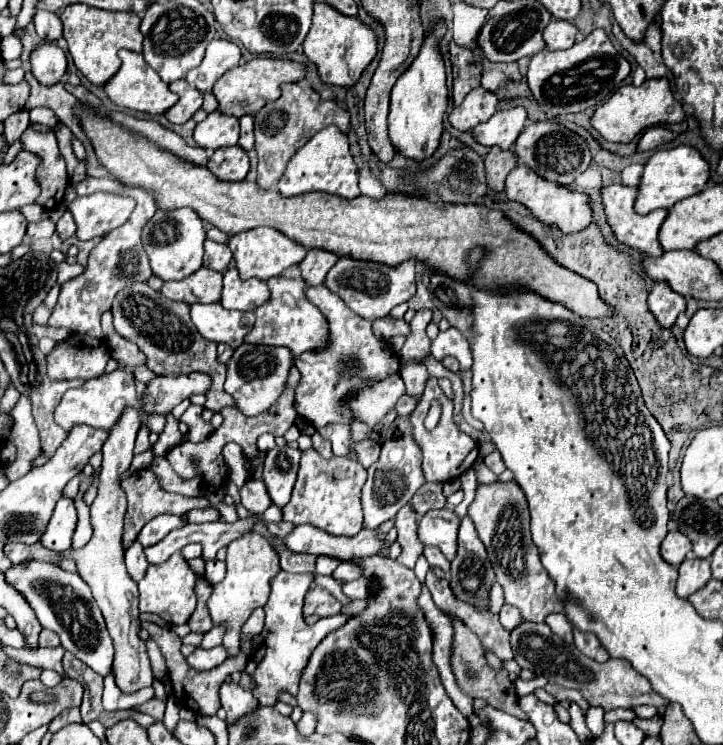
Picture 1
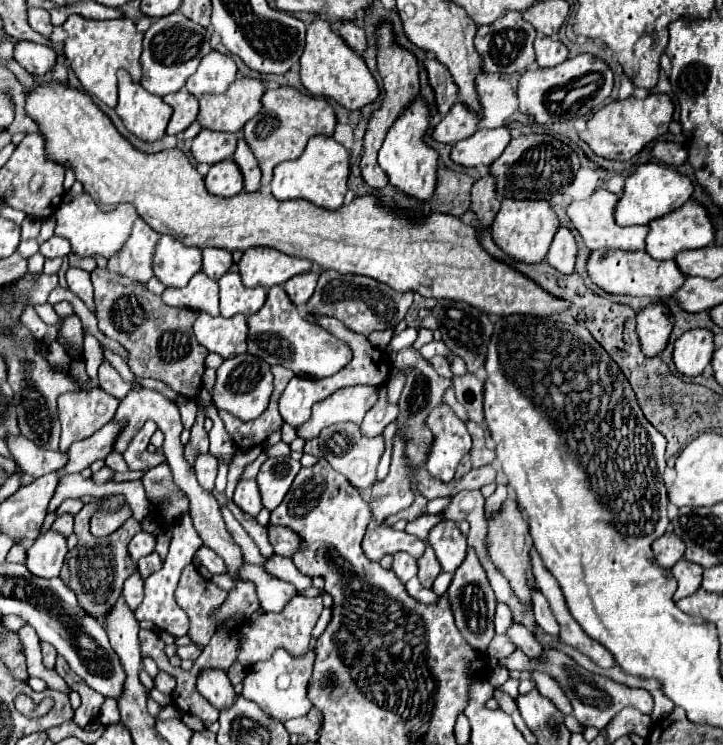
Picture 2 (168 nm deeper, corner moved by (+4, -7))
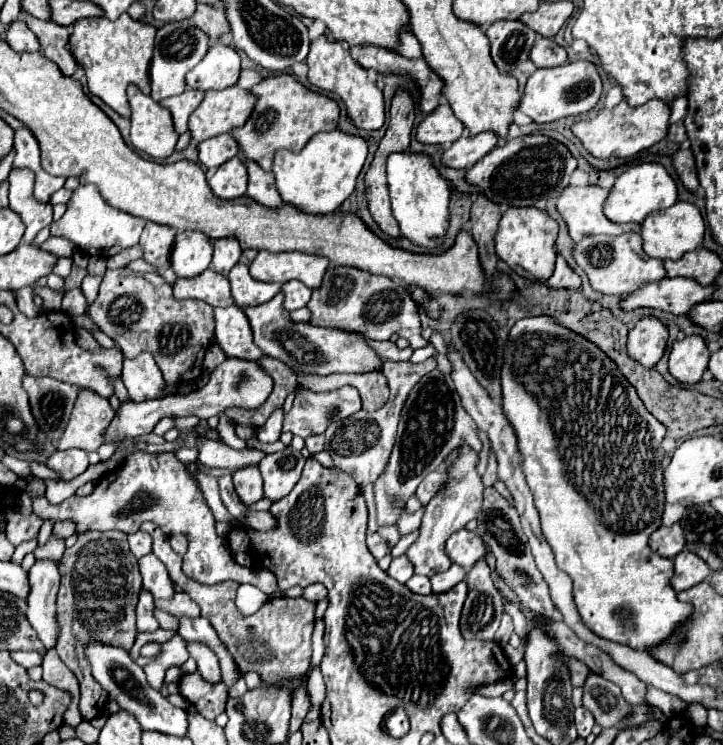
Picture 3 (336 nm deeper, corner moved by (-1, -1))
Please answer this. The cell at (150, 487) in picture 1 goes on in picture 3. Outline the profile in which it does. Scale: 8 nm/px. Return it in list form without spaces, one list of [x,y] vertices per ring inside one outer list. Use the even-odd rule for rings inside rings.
[[[122,531],[80,533],[78,541],[64,551],[60,559],[60,573],[62,583],[56,597],[56,651],[80,683],[80,713],[90,721],[104,711],[108,693],[94,681],[90,665],[88,661],[84,661],[84,643],[88,641],[88,633],[100,633],[102,641],[120,645],[130,651],[136,639],[134,609],[138,601],[138,591],[142,587],[142,577],[138,569],[138,559],[130,553],[126,533]]]

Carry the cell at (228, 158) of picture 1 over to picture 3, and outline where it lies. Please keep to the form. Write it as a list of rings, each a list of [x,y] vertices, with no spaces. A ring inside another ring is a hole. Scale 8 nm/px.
[[[234,157],[226,163],[222,163],[216,173],[208,179],[212,191],[220,199],[236,199],[246,193],[246,183],[248,183],[248,173],[246,165]]]

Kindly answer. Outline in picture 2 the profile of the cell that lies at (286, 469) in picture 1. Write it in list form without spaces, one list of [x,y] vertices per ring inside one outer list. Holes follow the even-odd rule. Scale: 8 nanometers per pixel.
[[[271,457],[261,465],[257,483],[259,483],[265,509],[273,511],[283,501],[299,469],[301,463],[291,457]]]

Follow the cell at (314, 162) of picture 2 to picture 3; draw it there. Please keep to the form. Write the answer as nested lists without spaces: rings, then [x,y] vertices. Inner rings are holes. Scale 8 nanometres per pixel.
[[[324,131],[314,135],[300,153],[278,151],[274,157],[276,189],[284,203],[292,203],[306,213],[332,213],[336,211],[354,191],[356,177],[366,161],[368,147],[360,135],[344,131]]]

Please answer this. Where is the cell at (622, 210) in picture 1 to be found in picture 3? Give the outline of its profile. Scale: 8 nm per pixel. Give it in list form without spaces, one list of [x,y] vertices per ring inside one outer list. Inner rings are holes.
[[[566,187],[556,203],[560,215],[568,223],[570,237],[578,243],[590,235],[618,235],[618,233],[640,233],[640,223],[612,223],[604,215],[604,203],[610,195],[608,189],[588,187]]]

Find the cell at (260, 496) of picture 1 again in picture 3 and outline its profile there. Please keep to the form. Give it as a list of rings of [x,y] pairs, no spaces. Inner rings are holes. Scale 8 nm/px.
[[[256,465],[242,467],[234,473],[234,489],[244,505],[252,505],[262,499],[262,477]]]

